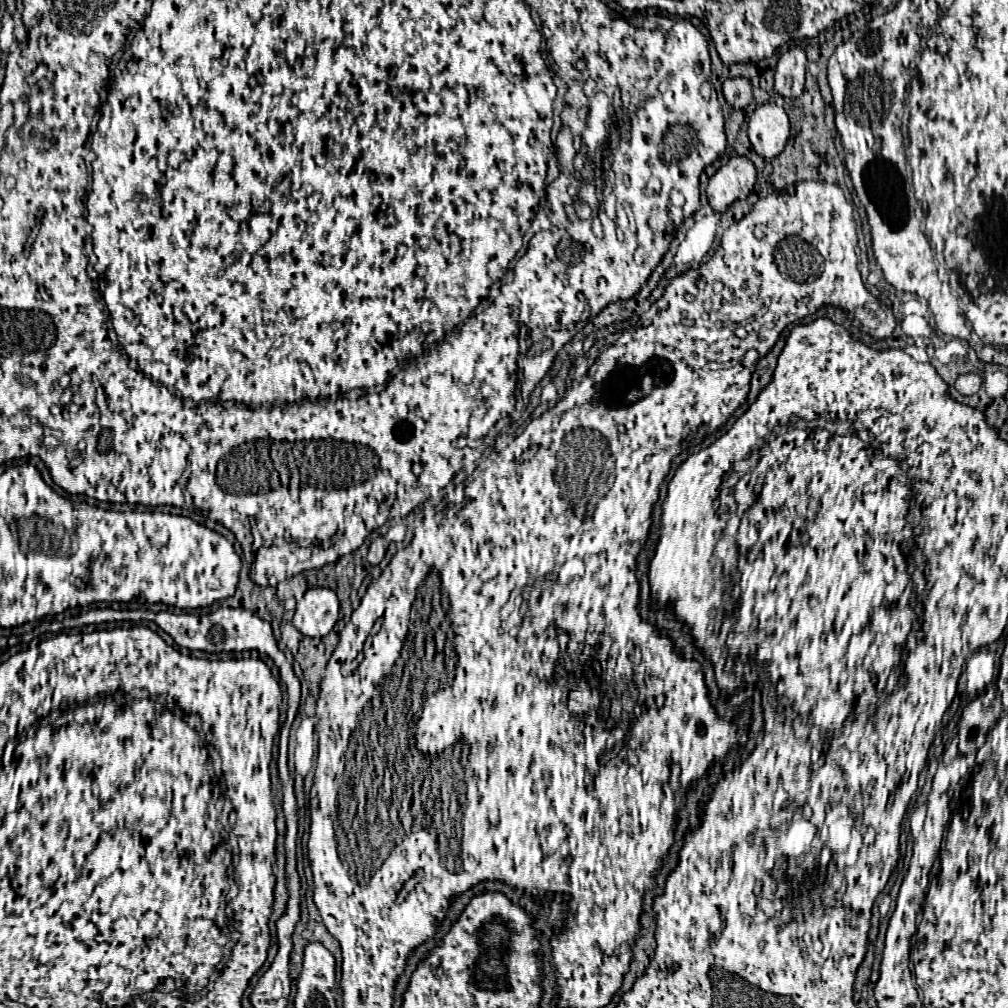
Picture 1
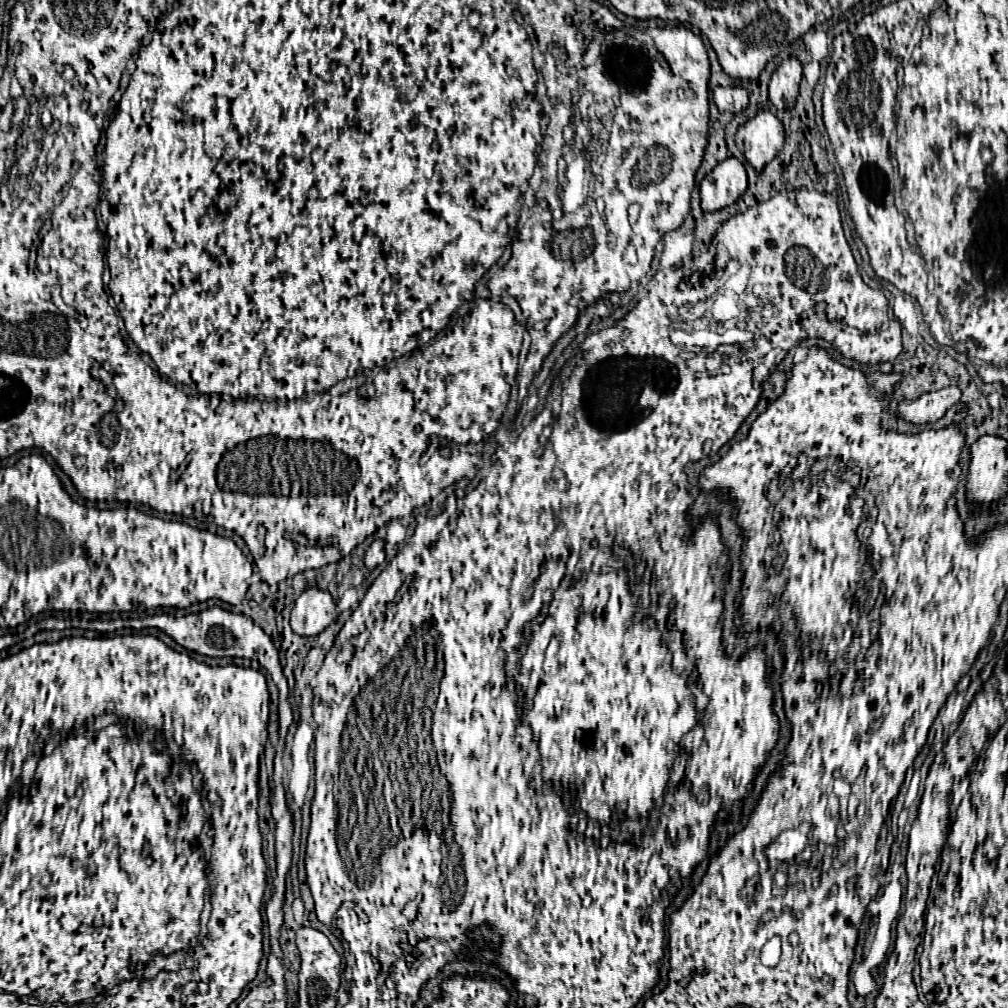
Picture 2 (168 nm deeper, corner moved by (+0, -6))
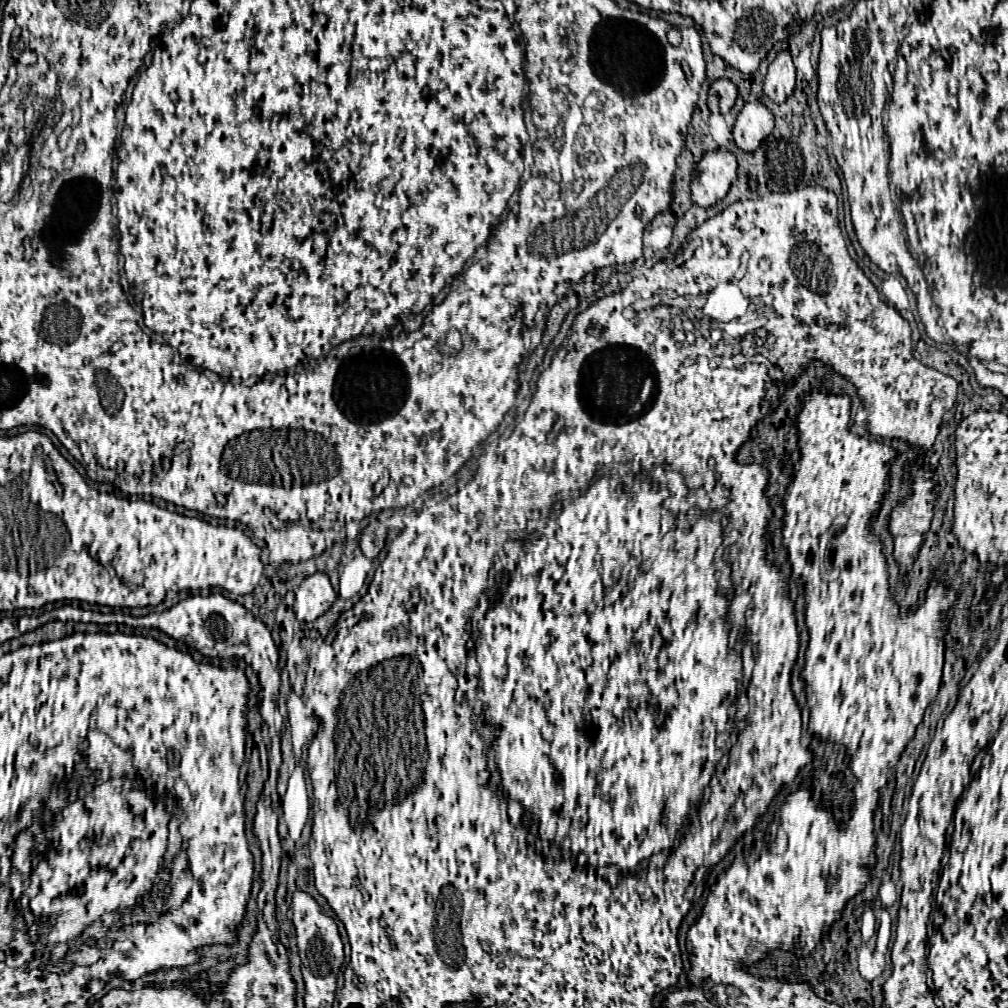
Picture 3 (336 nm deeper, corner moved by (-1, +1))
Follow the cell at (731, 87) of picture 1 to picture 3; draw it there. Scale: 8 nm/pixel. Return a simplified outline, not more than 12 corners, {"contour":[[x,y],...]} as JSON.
{"contour":[[729,79],[711,83],[707,107],[711,113],[729,113],[737,87]]}

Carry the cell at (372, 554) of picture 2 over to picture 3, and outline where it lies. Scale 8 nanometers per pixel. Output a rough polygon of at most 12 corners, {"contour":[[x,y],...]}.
{"contour":[[373,521],[361,533],[361,551],[375,559],[385,545],[387,527]]}

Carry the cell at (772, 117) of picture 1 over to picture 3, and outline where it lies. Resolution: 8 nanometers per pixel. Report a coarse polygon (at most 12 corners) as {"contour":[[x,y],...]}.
{"contour":[[749,101],[735,121],[733,141],[755,151],[775,121],[759,101]]}

